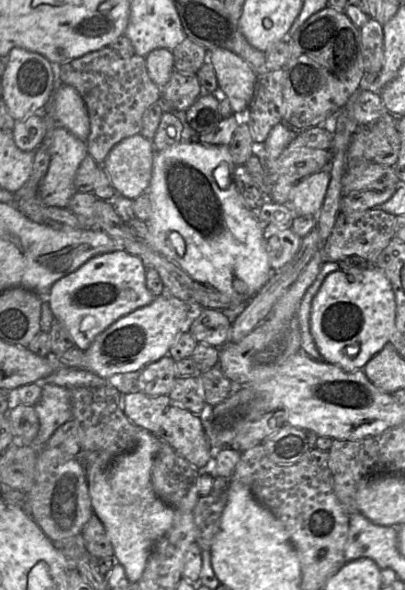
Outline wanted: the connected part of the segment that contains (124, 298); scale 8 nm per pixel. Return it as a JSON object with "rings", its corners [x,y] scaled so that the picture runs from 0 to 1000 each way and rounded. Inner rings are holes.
{"rings":[[[286,424],[222,437],[193,456],[141,475],[123,488],[119,500],[99,502],[119,510],[136,542],[148,544],[168,559],[185,586],[215,593],[235,571],[294,539],[333,524],[375,512],[380,500],[360,485],[360,453],[351,441],[309,424]]]}

